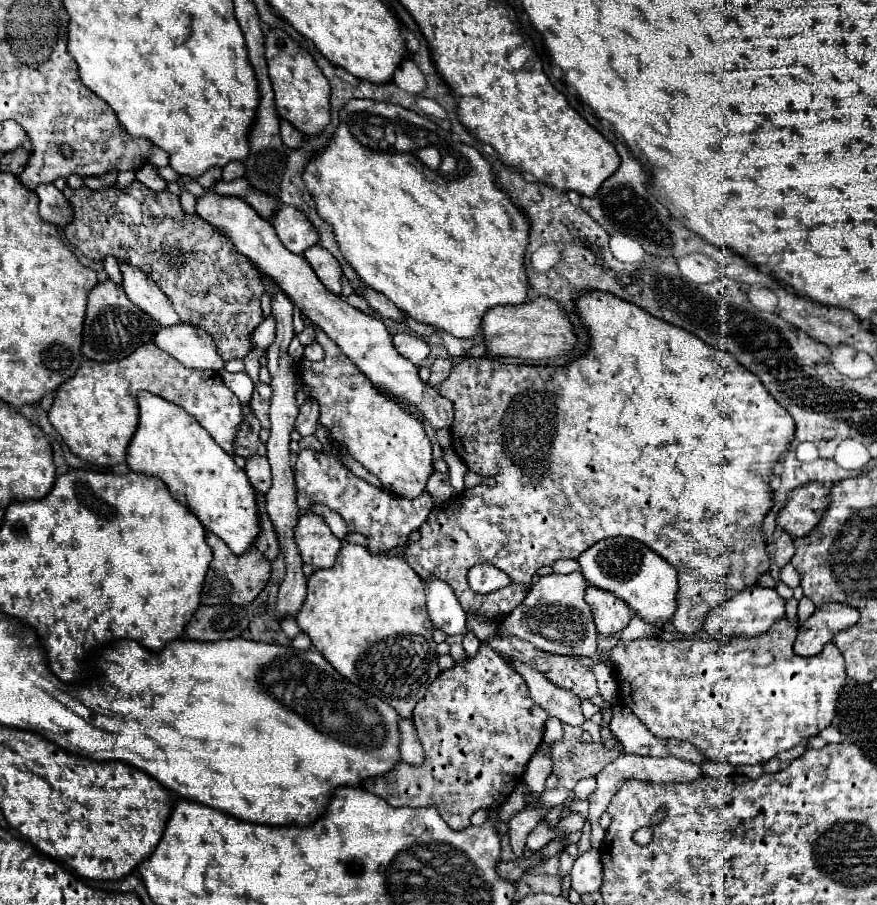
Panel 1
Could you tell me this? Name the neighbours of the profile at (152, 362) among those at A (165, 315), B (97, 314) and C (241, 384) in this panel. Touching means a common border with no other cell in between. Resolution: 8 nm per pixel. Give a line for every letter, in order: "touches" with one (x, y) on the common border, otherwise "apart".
A: apart
B: touches (119, 358)
C: touches (229, 387)

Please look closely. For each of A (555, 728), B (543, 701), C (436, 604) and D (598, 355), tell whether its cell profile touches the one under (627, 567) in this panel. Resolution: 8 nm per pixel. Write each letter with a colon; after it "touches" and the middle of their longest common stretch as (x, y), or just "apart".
A: apart
B: apart
C: apart
D: touches (653, 551)

